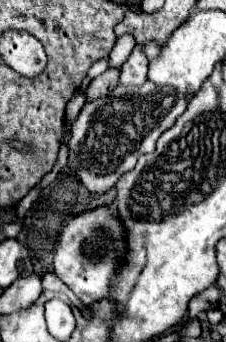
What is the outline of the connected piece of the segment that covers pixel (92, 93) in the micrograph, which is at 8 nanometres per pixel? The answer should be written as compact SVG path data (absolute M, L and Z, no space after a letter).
M108 68L104 74L100 74L98 78L94 78L90 82L90 86L86 88L86 102L98 100L98 98L110 94L114 90L114 84L118 84L118 76L120 76L120 70Z

